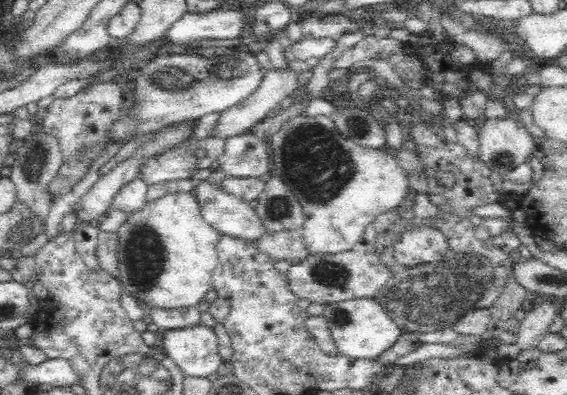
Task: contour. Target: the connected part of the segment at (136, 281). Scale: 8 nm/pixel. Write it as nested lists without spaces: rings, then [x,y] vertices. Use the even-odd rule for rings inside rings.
[[[170,190],[170,194],[163,196],[163,198],[157,198],[157,200],[148,201],[141,209],[132,211],[127,214],[127,220],[125,224],[121,224],[121,228],[117,232],[114,232],[117,236],[117,272],[118,280],[122,285],[122,289],[132,295],[136,300],[144,307],[147,306],[160,306],[161,308],[181,308],[186,305],[197,305],[201,303],[206,296],[206,293],[212,288],[212,272],[218,262],[217,243],[219,240],[219,234],[203,219],[201,215],[201,204],[197,201],[197,194],[189,191],[177,191]]]

